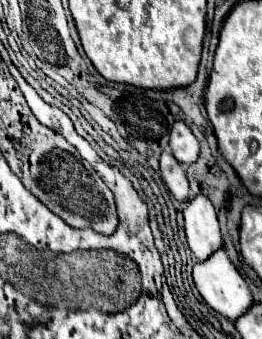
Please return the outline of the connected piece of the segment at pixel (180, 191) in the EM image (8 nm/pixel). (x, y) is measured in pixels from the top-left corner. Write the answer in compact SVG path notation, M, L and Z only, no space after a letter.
M164 151L160 155L160 175L162 175L166 187L170 189L170 193L178 201L186 201L190 197L190 187L188 187L184 165L178 163L168 151Z

